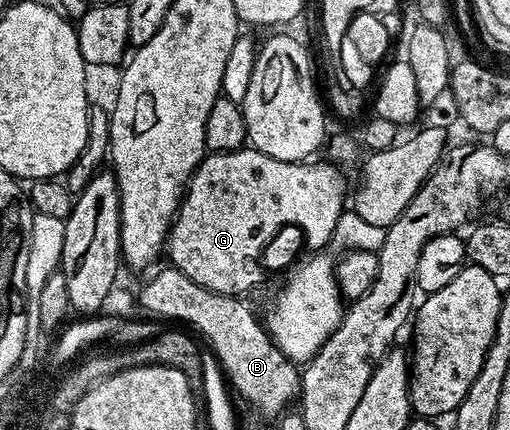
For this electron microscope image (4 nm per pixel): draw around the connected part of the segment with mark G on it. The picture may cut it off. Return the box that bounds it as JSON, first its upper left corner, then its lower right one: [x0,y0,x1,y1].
[166,148,350,296]

